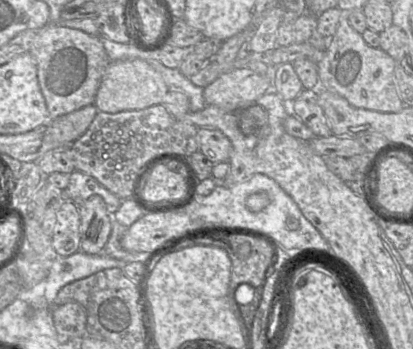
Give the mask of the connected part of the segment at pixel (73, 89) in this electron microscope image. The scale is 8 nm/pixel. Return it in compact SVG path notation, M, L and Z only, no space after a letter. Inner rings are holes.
M48 23L29 51L37 65L37 76L49 119L93 104L104 73L112 62L101 38L81 30Z

